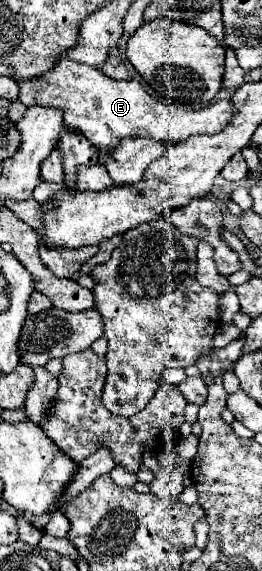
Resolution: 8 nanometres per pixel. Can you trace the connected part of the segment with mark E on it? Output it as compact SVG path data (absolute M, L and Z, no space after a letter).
M60 58L52 70L18 82L20 102L30 106L50 106L62 110L64 128L86 136L94 146L112 148L116 140L132 136L150 137L160 142L181 142L192 134L216 134L232 118L232 102L220 100L194 110L152 98L138 80L112 80L102 70L70 58Z

